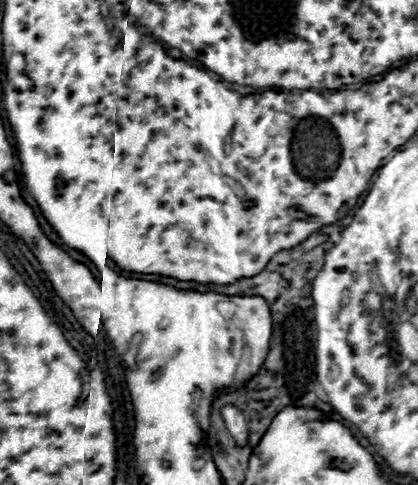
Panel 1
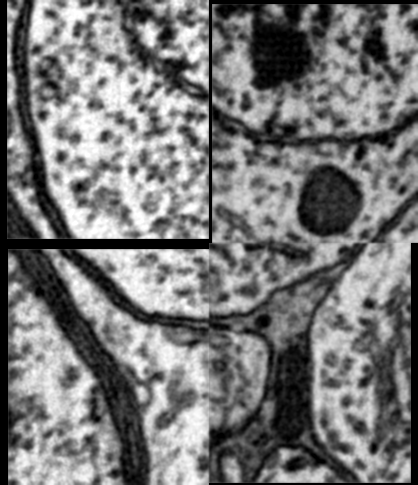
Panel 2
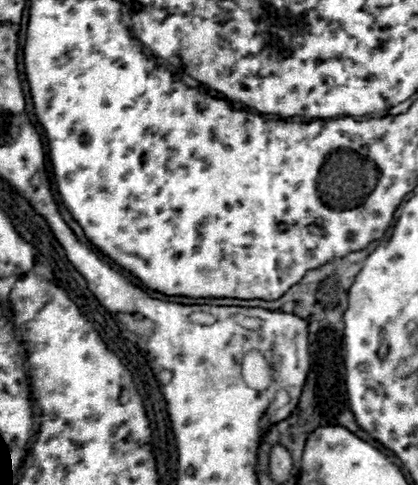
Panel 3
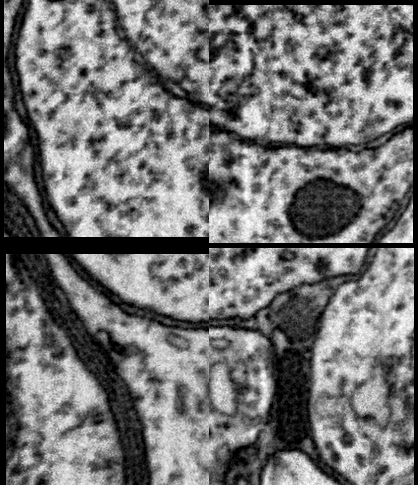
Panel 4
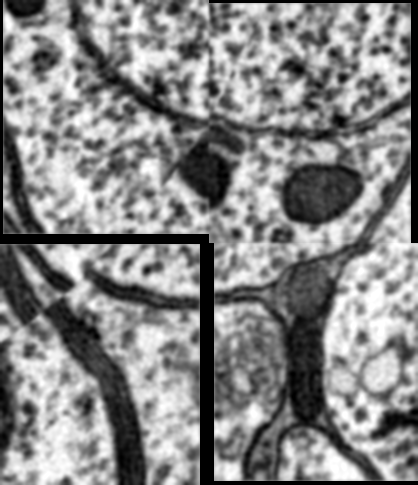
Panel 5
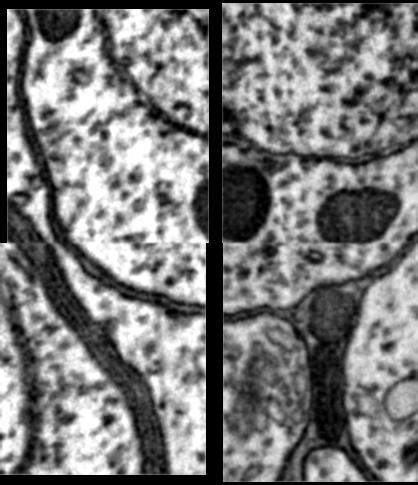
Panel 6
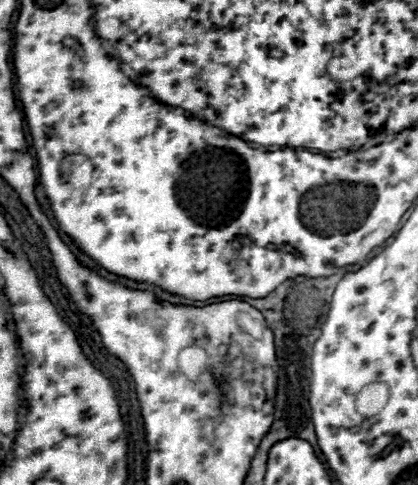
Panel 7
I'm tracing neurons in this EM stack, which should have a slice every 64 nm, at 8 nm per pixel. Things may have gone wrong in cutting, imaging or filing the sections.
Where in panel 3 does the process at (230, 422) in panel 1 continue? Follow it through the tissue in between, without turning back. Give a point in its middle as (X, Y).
(281, 463)

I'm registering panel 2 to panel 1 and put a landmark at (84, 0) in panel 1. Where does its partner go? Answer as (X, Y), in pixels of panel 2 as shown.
(111, 6)

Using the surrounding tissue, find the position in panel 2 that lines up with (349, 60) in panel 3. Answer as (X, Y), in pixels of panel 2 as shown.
(341, 87)

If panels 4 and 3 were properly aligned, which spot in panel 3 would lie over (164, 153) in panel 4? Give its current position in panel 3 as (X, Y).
(176, 147)

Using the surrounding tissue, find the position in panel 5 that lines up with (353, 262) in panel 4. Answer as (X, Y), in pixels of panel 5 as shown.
(347, 242)

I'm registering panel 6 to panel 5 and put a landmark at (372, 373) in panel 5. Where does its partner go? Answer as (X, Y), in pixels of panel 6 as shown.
(397, 396)

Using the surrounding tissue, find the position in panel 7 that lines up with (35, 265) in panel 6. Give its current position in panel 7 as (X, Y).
(25, 254)

